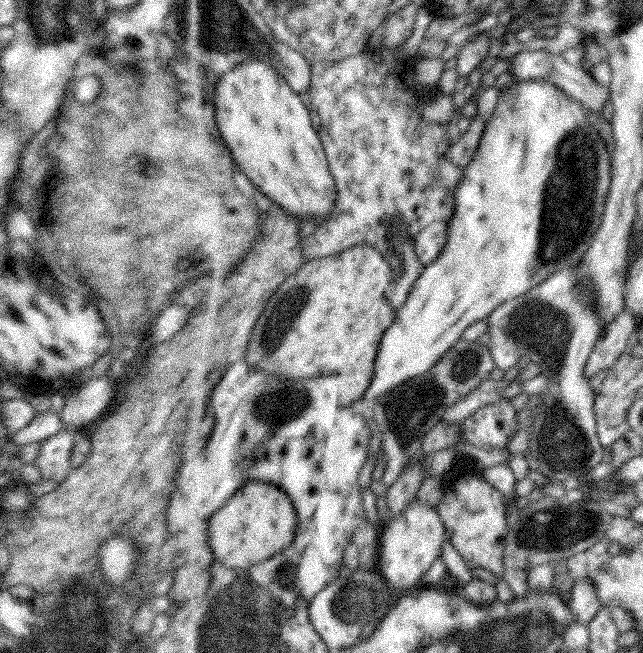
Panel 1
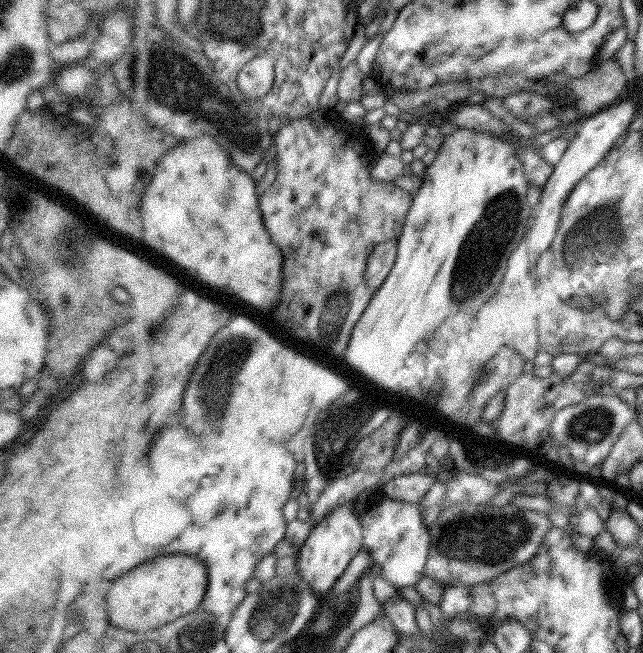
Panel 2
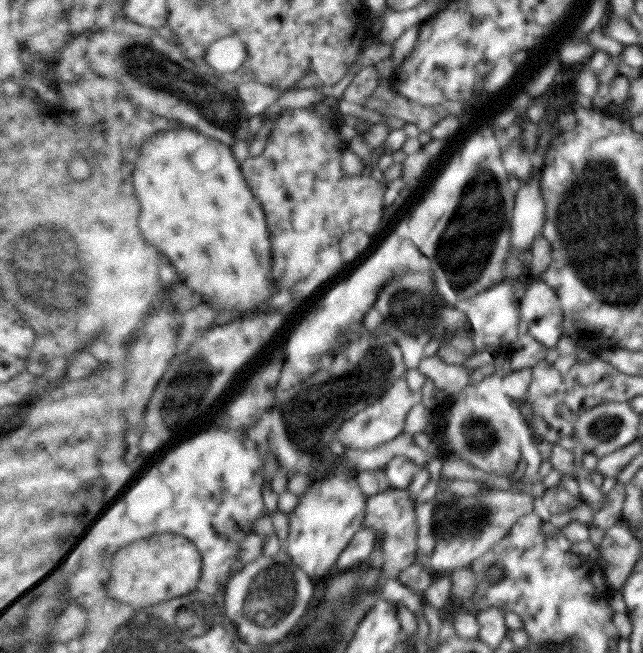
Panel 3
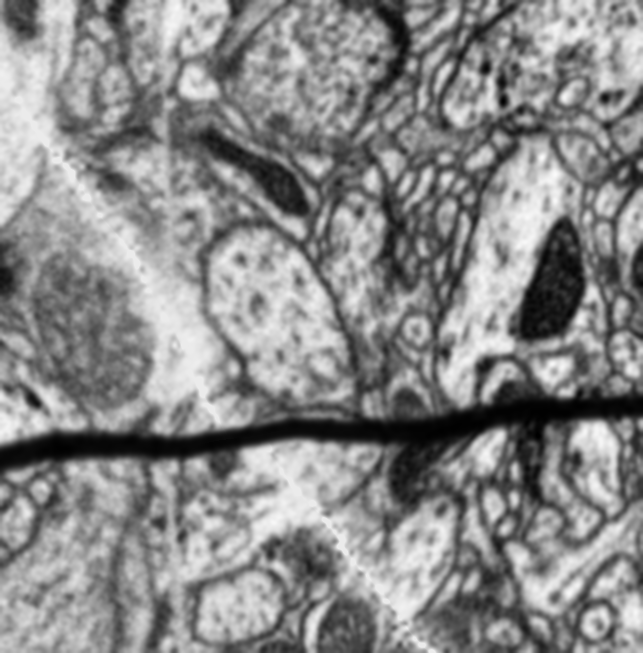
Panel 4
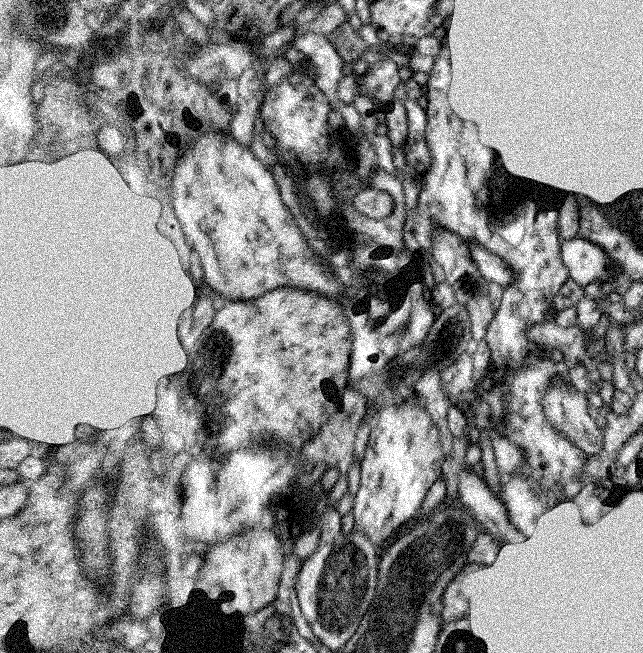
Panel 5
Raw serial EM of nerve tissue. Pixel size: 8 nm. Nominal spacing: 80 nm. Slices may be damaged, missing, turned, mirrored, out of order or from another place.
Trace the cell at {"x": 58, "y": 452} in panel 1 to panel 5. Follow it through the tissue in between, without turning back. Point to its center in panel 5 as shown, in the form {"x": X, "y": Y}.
{"x": 2, "y": 503}

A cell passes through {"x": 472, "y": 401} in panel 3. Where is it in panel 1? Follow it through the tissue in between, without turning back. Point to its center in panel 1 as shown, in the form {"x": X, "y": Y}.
{"x": 564, "y": 445}

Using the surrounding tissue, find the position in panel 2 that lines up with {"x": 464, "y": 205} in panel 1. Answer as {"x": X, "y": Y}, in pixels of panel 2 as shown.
{"x": 416, "y": 228}

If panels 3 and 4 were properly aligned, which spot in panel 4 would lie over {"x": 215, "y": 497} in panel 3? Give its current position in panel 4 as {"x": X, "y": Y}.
{"x": 300, "y": 538}

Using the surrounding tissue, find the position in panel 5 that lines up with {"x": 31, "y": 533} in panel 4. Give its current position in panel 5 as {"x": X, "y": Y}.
{"x": 24, "y": 501}

